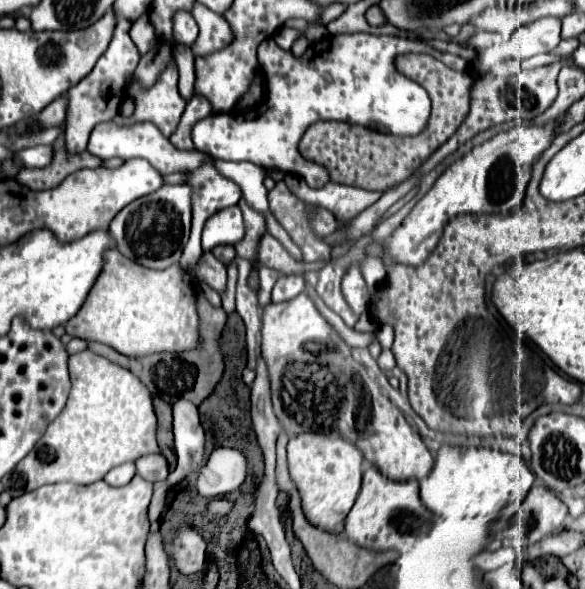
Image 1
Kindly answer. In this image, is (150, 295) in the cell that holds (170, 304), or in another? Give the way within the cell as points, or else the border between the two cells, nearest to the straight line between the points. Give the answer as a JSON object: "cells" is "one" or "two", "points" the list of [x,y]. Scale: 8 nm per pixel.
{"cells":"one","points":[[160,297]]}

